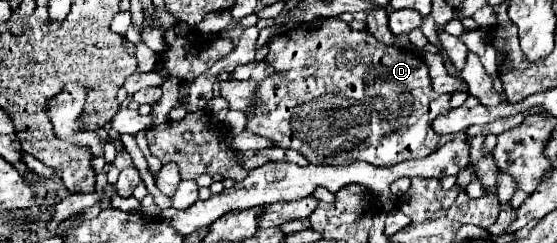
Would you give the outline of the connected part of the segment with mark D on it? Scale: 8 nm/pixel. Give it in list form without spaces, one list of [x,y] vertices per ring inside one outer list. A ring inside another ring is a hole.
[[[327,17],[327,19],[321,19],[321,21],[307,23],[307,25],[297,25],[297,27],[293,27],[291,31],[287,31],[283,35],[271,37],[267,47],[269,47],[269,53],[267,53],[267,57],[263,61],[269,67],[273,67],[275,71],[257,85],[255,103],[247,113],[247,127],[245,127],[247,131],[271,139],[277,147],[287,147],[287,149],[299,151],[313,165],[351,165],[355,161],[365,161],[365,163],[371,163],[371,165],[389,167],[389,165],[395,165],[395,163],[401,163],[401,161],[407,161],[407,159],[427,157],[429,153],[433,153],[439,147],[441,135],[433,131],[431,123],[433,123],[433,119],[437,115],[447,113],[451,109],[451,105],[449,105],[451,95],[449,93],[435,93],[435,89],[431,85],[429,69],[427,69],[423,57],[417,51],[397,49],[397,47],[389,47],[385,43],[379,43],[369,31],[353,31],[339,17]]]

